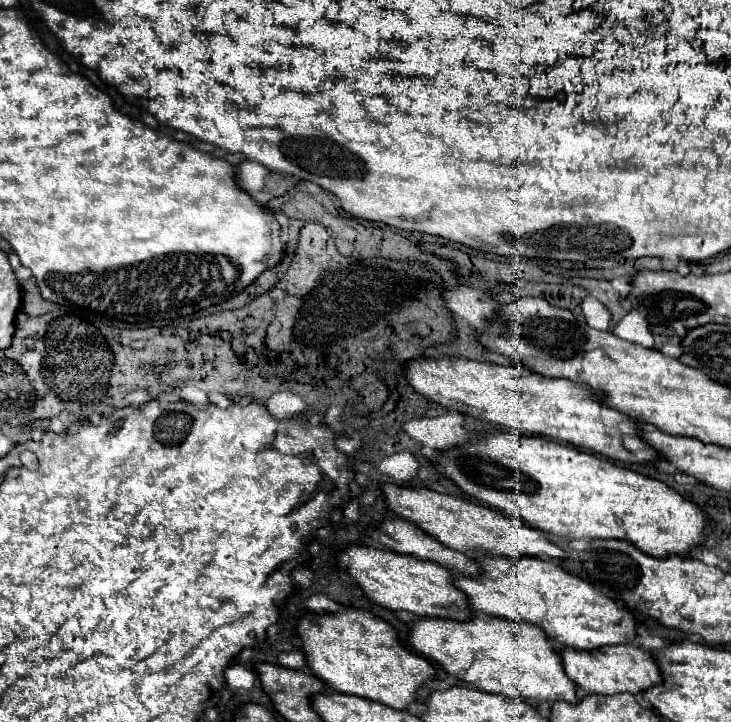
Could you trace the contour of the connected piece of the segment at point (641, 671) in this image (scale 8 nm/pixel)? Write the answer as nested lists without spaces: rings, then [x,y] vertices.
[[[609,645],[593,651],[575,651],[565,649],[561,651],[565,673],[571,681],[577,681],[577,687],[587,693],[599,693],[599,695],[617,695],[617,693],[643,693],[645,689],[653,685],[661,685],[663,675],[653,659],[653,655],[641,647],[635,645]]]

